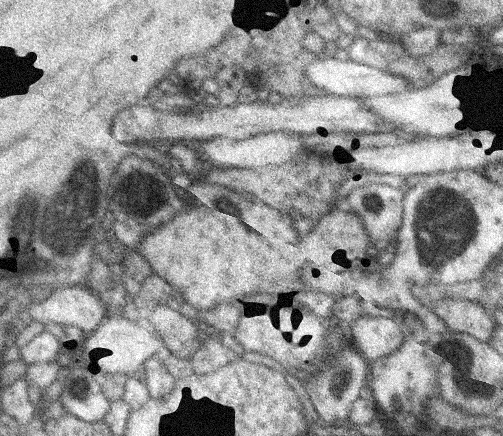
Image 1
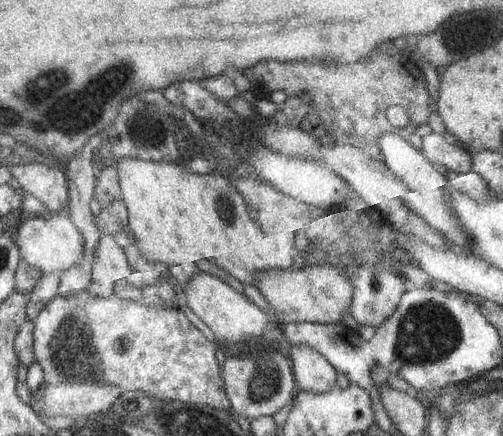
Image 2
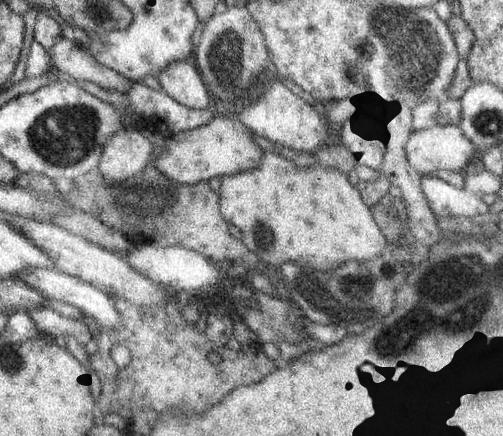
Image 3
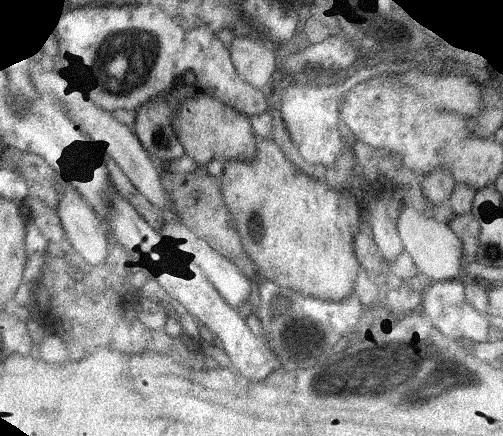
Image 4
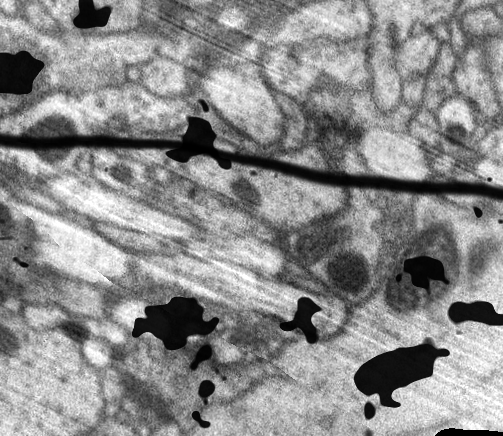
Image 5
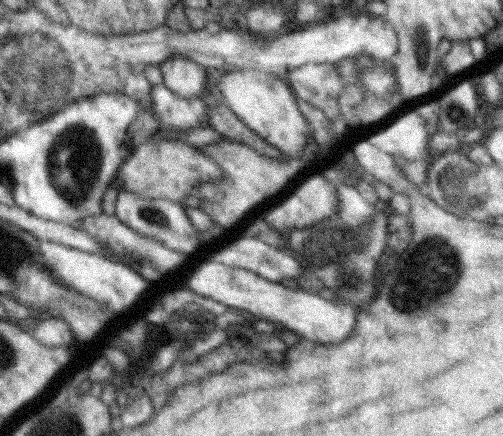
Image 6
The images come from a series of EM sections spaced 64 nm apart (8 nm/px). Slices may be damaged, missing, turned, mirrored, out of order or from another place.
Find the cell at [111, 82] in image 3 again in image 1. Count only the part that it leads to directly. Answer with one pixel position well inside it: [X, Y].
[460, 317]

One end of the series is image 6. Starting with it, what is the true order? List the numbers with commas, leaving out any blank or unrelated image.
6, 5, 4, 1, 2, 3

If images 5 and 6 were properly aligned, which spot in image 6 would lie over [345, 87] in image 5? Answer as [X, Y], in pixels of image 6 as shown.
[374, 101]

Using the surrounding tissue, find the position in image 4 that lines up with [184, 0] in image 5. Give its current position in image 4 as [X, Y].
[306, 8]

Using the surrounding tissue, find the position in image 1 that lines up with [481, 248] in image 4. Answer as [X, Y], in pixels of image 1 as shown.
[93, 380]

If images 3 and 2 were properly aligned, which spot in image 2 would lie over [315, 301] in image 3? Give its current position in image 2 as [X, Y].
[185, 126]

